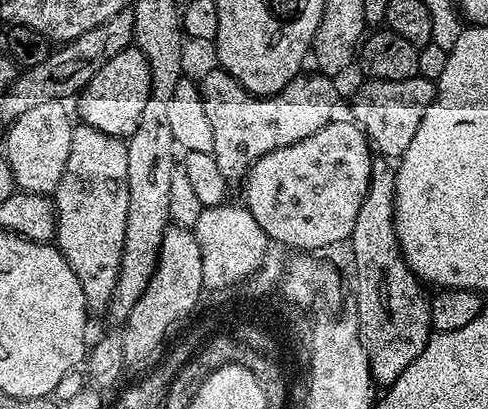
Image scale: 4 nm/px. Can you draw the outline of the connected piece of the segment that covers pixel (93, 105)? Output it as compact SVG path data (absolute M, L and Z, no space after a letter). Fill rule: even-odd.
M128 48L112 56L112 60L108 60L108 64L104 64L104 68L100 68L100 72L96 72L96 76L92 76L92 80L82 89L81 94L77 95L79 114L77 117L85 125L96 128L108 136L126 140L132 132L136 132L140 112L144 112L144 104L148 104L149 99L148 60L144 60L138 49Z

